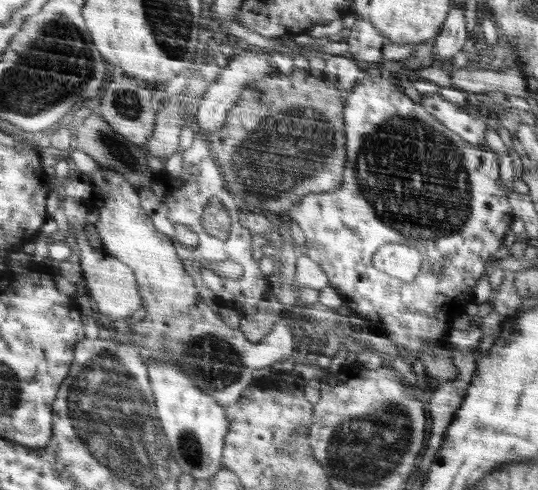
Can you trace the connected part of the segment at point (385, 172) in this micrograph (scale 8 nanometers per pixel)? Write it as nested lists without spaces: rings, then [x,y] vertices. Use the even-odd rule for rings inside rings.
[[[362,76],[362,81],[353,87],[348,94],[348,109],[346,109],[346,123],[348,124],[348,141],[347,141],[347,171],[344,172],[344,183],[339,185],[334,191],[324,193],[311,193],[304,196],[298,205],[294,205],[285,218],[294,219],[298,227],[302,229],[306,235],[306,256],[315,261],[325,272],[329,279],[329,285],[332,286],[338,295],[341,295],[343,304],[348,307],[352,314],[360,316],[366,320],[366,327],[378,327],[388,339],[398,345],[406,345],[404,347],[411,354],[418,353],[426,346],[436,345],[442,342],[447,336],[448,331],[452,328],[452,322],[456,317],[465,312],[471,312],[470,308],[476,303],[474,297],[474,288],[478,279],[485,272],[486,263],[494,254],[502,247],[502,240],[506,235],[506,230],[514,219],[513,209],[507,200],[506,187],[499,179],[499,155],[491,151],[488,147],[482,145],[474,145],[468,143],[459,134],[443,124],[438,118],[432,117],[430,113],[424,110],[424,107],[414,102],[402,91],[378,91],[374,87],[370,87],[370,78]],[[388,242],[396,242],[413,245],[415,249],[423,257],[421,268],[412,281],[397,281],[390,275],[378,271],[374,266],[374,256],[384,244]],[[438,263],[442,267],[441,273],[434,273],[432,264]]]

